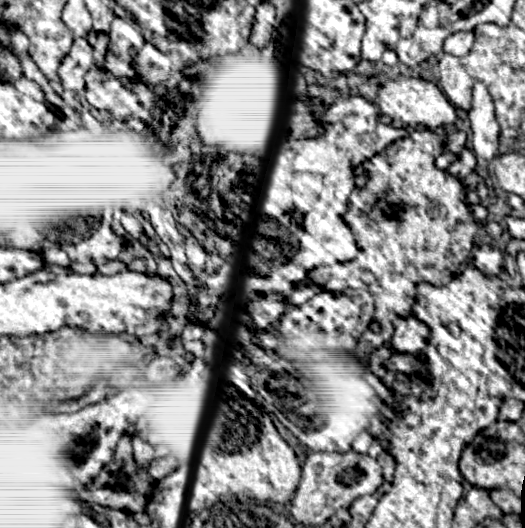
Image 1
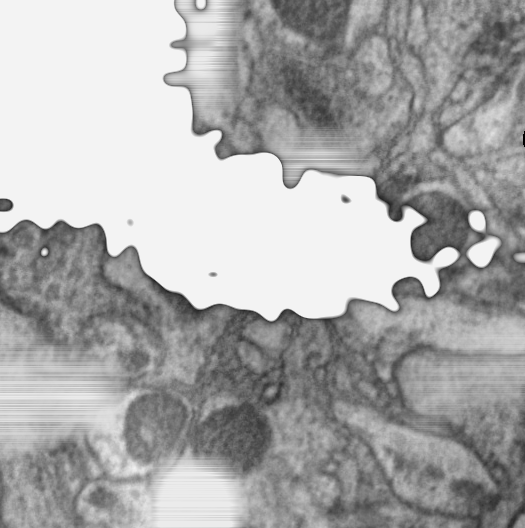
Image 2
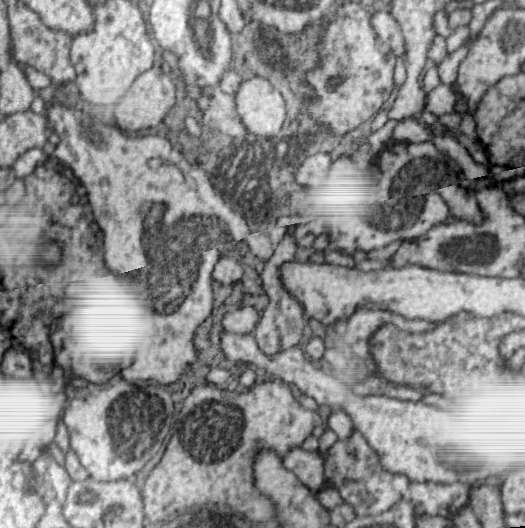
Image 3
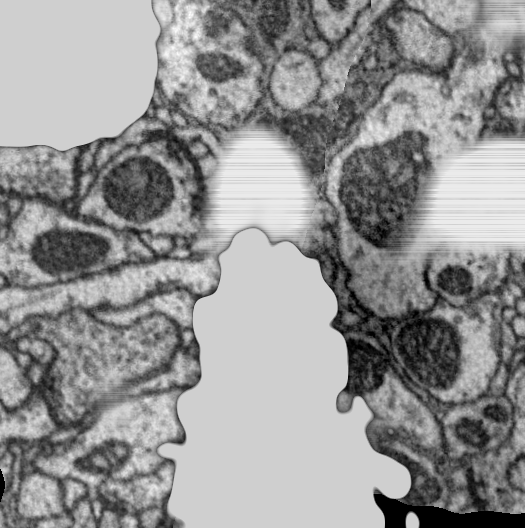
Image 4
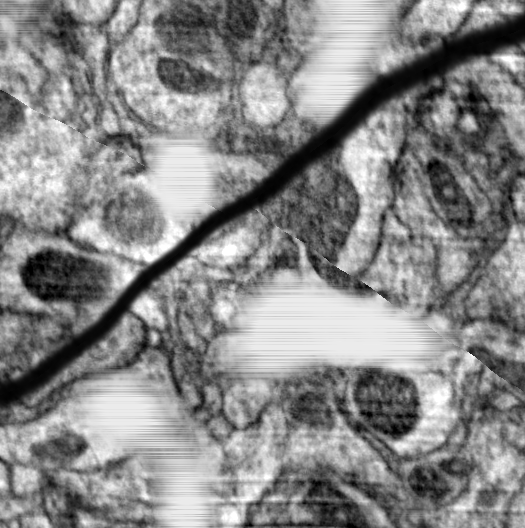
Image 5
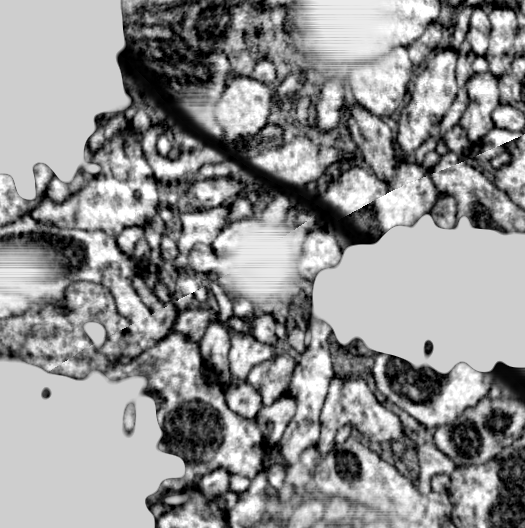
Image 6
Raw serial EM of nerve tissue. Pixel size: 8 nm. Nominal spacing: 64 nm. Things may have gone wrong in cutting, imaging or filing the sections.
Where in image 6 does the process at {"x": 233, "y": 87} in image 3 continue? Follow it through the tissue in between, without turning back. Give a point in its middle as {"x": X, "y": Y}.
{"x": 265, "y": 70}

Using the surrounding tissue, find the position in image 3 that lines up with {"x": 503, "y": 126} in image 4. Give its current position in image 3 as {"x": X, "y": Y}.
{"x": 68, "y": 206}

